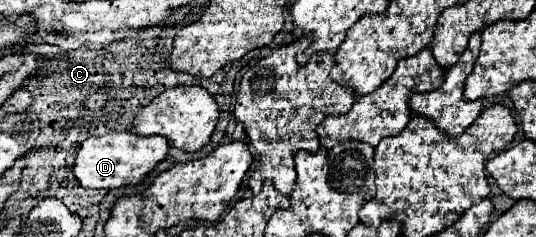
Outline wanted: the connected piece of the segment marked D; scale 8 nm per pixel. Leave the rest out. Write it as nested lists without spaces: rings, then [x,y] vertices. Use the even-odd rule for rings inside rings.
[[[109,132],[105,136],[87,138],[75,158],[73,174],[83,188],[113,190],[119,186],[139,184],[167,154],[169,142],[161,136],[139,136],[133,132]]]

